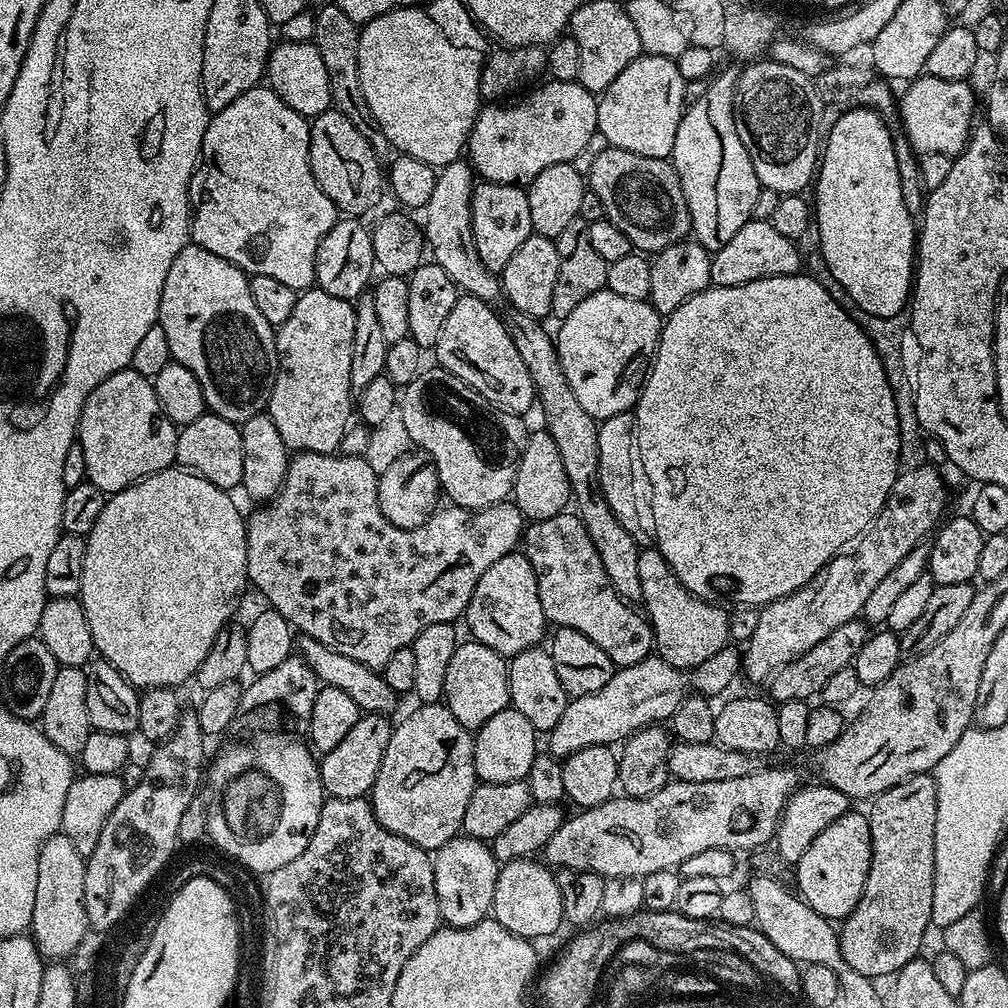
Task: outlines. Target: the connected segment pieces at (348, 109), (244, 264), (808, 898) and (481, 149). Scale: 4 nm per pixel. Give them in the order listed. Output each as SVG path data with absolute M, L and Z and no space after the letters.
M324 2L320 12L315 13L316 18L316 48L322 54L322 62L326 65L326 75L330 77L330 90L332 91L332 108L342 113L370 142L370 146L376 151L377 156L387 157L390 152L390 145L386 134L382 134L382 126L378 126L378 118L370 114L370 106L366 103L366 94L362 94L362 81L358 78L358 38L360 28L350 18L350 14L345 14L343 10L338 10L331 2Z
M257 86L246 90L242 98L234 98L230 106L226 106L221 112L215 113L208 121L208 129L202 138L200 147L200 163L195 172L192 174L192 186L190 189L190 240L191 243L197 244L199 248L210 250L210 254L218 254L218 258L226 258L236 268L240 268L249 277L256 275L265 275L267 278L274 278L275 281L282 282L285 286L290 286L295 290L307 290L316 283L316 255L318 246L322 238L336 224L338 219L338 209L330 198L318 186L318 182L312 173L312 167L308 161L308 147L310 146L310 124L302 114L290 110L282 98L273 88L267 86Z
M850 810L838 818L795 861L796 884L805 904L831 922L843 921L860 901L866 882L868 867L872 861L872 839L867 815Z
M572 78L552 80L549 84L543 84L533 87L531 91L524 94L529 94L529 96L521 95L519 97L521 100L517 104L508 104L505 108L499 108L501 106L499 103L492 102L481 107L466 145L467 159L481 181L490 184L527 186L534 178L538 178L538 174L542 174L542 170L546 170L546 166L573 163L578 154L585 149L591 136L597 132L598 100L593 93L587 92L579 82Z

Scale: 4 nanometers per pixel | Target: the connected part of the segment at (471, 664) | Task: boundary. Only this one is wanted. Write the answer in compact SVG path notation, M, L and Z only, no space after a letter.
M468 638L457 643L454 658L450 658L450 667L446 670L443 703L447 704L450 714L462 722L469 730L482 727L494 714L509 707L508 699L508 660L500 656L490 646L480 644Z

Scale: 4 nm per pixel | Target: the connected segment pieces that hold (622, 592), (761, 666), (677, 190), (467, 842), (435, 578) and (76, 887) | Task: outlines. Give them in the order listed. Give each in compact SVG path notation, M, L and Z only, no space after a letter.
M515 310L506 316L508 332L512 336L514 346L518 346L518 354L522 354L522 362L526 362L526 370L530 370L530 378L536 387L538 408L544 411L546 431L558 442L558 454L562 454L562 466L566 466L566 478L572 487L572 500L580 521L590 534L590 542L594 542L594 550L598 550L598 558L602 558L602 570L606 570L606 578L614 586L616 593L629 604L636 606L642 601L642 578L638 578L638 558L642 548L630 538L626 526L618 522L614 510L606 502L606 494L602 494L602 482L598 474L598 422L586 410L578 398L574 398L574 390L570 390L570 382L566 382L566 374L560 365L556 353L556 341L551 331L543 328L541 321L534 316L527 316Z
M923 466L901 471L890 490L884 508L878 513L867 532L855 543L853 558L849 554L836 556L819 577L818 588L799 588L780 600L763 605L759 611L758 627L746 641L742 652L744 676L754 682L767 681L772 673L812 649L850 620L857 619L866 600L878 583L893 570L898 562L919 545L924 535L941 523L945 515L944 503L948 492L944 480L935 467Z
M608 146L593 160L586 175L587 187L598 196L605 217L630 238L633 249L641 254L655 254L674 246L692 231L690 210L682 194L682 182L668 160L645 158Z
M463 834L457 835L455 840L435 849L431 862L440 918L445 925L453 928L468 928L491 913L494 886L501 865L485 841L473 840L471 836Z
M298 452L289 459L285 480L272 499L268 500L253 516L246 520L248 537L246 538L246 566L251 587L257 588L266 596L269 605L282 618L286 618L297 633L318 638L326 646L338 650L338 654L346 654L346 658L354 658L354 662L362 662L371 668L382 670L386 662L390 662L390 654L399 648L407 648L413 640L426 630L426 626L435 624L451 624L459 621L468 611L468 603L474 594L474 586L478 586L478 578L498 562L506 554L510 554L521 543L526 527L526 518L516 509L515 503L501 502L469 511L467 508L455 506L441 507L422 526L417 528L399 528L394 526L382 514L378 502L378 473L371 468L371 463L364 456L344 456L341 454L325 454L323 452Z
M63 834L51 836L40 847L38 854L38 890L34 890L34 906L36 912L52 916L52 936L56 941L48 948L49 959L60 960L65 957L64 944L60 939L64 936L64 927L72 916L72 925L68 928L69 945L79 946L85 943L89 935L83 917L84 890L86 870L84 869L86 858L74 850L74 842Z

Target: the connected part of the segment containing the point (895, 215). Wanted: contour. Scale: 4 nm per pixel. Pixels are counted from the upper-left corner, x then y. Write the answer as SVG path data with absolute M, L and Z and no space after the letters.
M851 108L841 111L840 117L836 120L836 125L832 128L832 133L827 133L826 143L822 148L822 159L818 164L818 175L814 180L816 188L816 200L814 199L814 232L821 242L823 242L828 252L829 263L833 264L834 270L840 275L840 280L849 287L852 296L856 296L866 306L871 306L872 312L888 312L894 310L900 304L901 294L909 291L914 280L914 253L918 248L918 228L914 223L914 218L910 210L906 210L906 202L902 202L902 182L898 182L898 158L894 158L894 135L893 129L881 125L878 114L871 113L865 108Z

